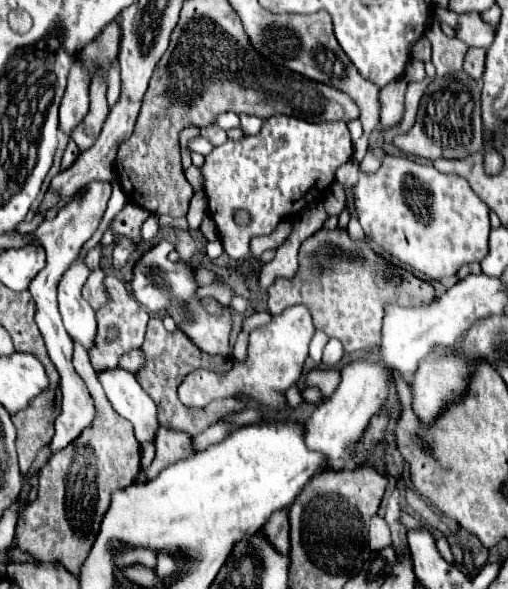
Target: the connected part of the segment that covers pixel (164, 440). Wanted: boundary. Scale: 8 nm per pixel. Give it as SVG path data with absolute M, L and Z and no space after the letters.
M159 427L157 437L155 437L155 447L157 447L157 455L153 459L153 463L143 469L145 471L145 479L151 481L157 477L157 473L165 467L169 467L169 463L175 463L179 459L185 459L189 455L193 455L191 449L191 437L181 433L181 431L171 431L165 427Z

